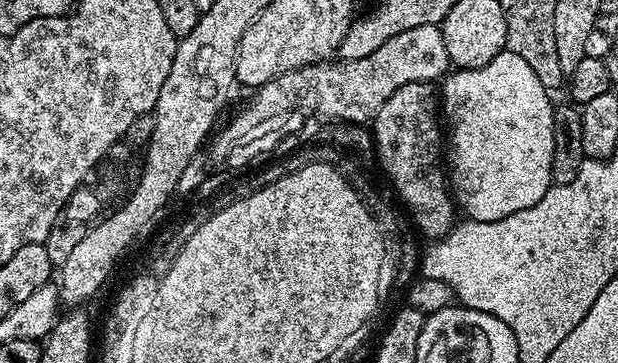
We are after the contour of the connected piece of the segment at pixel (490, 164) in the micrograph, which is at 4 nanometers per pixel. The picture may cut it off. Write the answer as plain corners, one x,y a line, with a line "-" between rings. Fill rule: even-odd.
502,50
497,56
493,56
493,60
489,60
489,64
485,64
481,68
473,68
472,70
452,69
450,73
442,79
441,85
441,114
451,125
451,166
449,162
449,189
453,195
453,201
460,211
463,210
468,219
472,222
492,222
493,220
501,220
505,216
513,216
513,212
521,212
525,208
533,208
533,204
537,204
537,200
541,200
541,196
545,196
545,192
551,189
553,183
551,181
551,165
553,164
553,126
554,126
554,110
555,106
551,102
552,95
541,82
537,80
537,76
533,73
533,68
529,68
529,64
525,64
525,60
521,60
521,56
517,56
511,50

